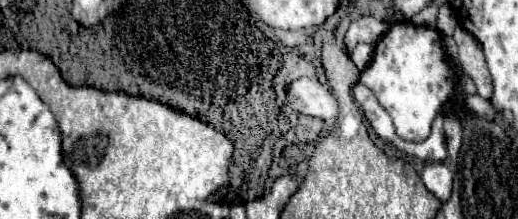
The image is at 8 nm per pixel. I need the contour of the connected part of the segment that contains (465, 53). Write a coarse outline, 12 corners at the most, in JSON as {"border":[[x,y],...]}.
{"border":[[461,25],[455,29],[461,69],[479,95],[491,99],[491,75],[481,43]]}

